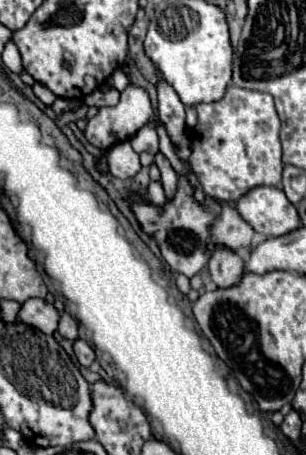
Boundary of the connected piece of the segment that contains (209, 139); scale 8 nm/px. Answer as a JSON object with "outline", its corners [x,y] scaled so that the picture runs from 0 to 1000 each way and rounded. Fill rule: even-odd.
{"outline":[[[748,187],[716,222],[650,226],[637,244],[650,270],[624,292],[631,336],[618,358],[676,429],[722,442],[775,442],[827,411],[905,411],[918,402],[918,266],[879,204]]]}

